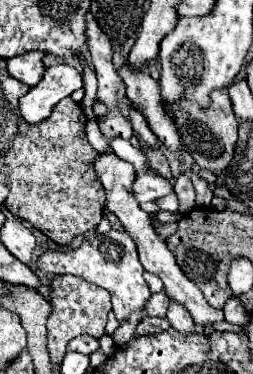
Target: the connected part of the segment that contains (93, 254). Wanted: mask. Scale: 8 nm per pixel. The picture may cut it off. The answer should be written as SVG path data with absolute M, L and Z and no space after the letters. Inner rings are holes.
M110 230L104 236L90 236L88 240L82 242L82 246L78 246L76 250L68 250L68 252L62 252L62 250L50 252L48 250L38 258L38 266L46 274L72 274L86 282L106 288L112 296L112 310L120 324L124 324L134 310L142 312L146 308L146 302L152 296L148 284L142 278L144 268L138 260L136 244L126 232Z

